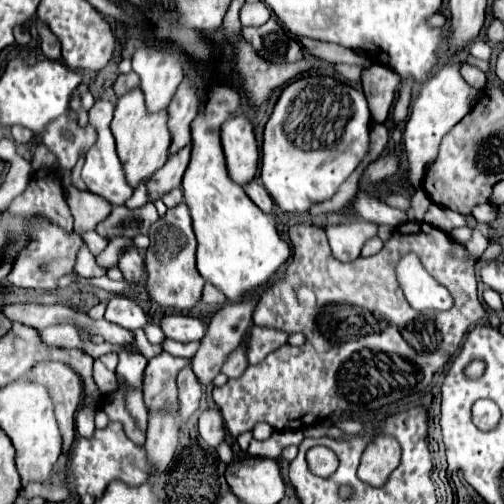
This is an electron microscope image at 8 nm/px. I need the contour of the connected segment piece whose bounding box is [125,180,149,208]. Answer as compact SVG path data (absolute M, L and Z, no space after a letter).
M141 180L139 186L135 188L133 196L131 196L125 204L127 204L129 208L139 208L139 206L143 206L147 200L149 200L149 194L147 194L147 180Z

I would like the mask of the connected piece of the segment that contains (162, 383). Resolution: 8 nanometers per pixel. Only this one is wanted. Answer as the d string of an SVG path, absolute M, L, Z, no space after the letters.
M165 350L148 361L147 370L145 370L145 388L143 388L147 410L157 410L165 406L165 402L171 402L171 406L177 406L175 376L187 364L191 364L191 360L175 358Z

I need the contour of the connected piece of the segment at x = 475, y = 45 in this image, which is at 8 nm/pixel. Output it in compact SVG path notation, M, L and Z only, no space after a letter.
M475 40L475 42L469 44L469 54L475 56L475 58L481 58L481 60L489 60L489 56L491 56L491 48L489 48L485 42Z

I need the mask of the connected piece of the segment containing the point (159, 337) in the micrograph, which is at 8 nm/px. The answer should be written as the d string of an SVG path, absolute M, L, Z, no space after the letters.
M149 322L149 324L143 327L143 330L150 343L162 344L163 340L165 339L165 335L161 328L154 322Z

